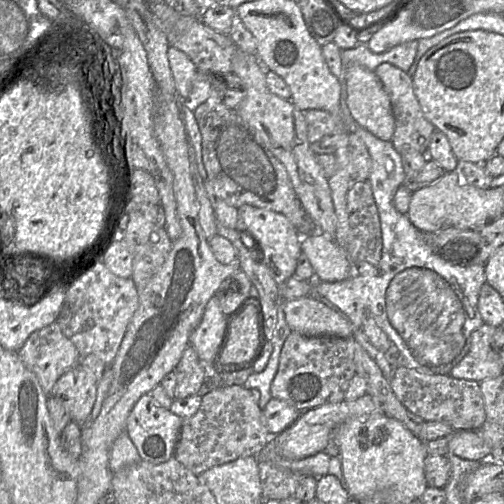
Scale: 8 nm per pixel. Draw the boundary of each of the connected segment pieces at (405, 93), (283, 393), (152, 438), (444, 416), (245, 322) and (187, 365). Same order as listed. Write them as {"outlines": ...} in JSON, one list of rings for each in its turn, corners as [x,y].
{"outlines":[[[[391,63],[380,64],[375,68],[374,72],[390,97],[395,120],[395,129],[391,141],[395,150],[400,155],[409,151],[417,151],[421,154],[427,154],[431,135],[436,128],[425,118],[421,110],[414,93],[412,76]]],[[[292,331],[285,340],[278,371],[271,385],[272,398],[307,411],[327,403],[344,400],[351,379],[356,374],[353,340],[335,336],[305,336]]],[[[145,394],[133,406],[126,422],[126,431],[142,460],[152,464],[165,463],[172,457],[183,419],[169,409],[160,406],[150,394]]],[[[398,366],[390,384],[400,403],[426,422],[442,422],[454,430],[475,431],[486,421],[479,382],[449,375],[424,374],[406,366]]],[[[248,306],[231,319],[219,361],[222,364],[239,365],[253,356],[256,346],[256,309],[254,306]]],[[[189,345],[173,372],[177,379],[175,398],[187,398],[198,394],[208,369],[200,361],[194,347]]]]}

